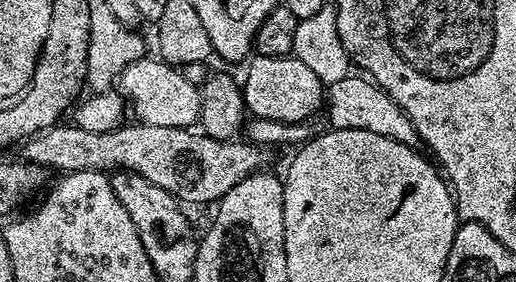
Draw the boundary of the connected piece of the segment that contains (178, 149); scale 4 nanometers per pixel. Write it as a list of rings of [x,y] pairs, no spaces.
[[[76,124],[65,125],[52,126],[26,139],[20,147],[20,157],[36,166],[44,166],[49,172],[53,172],[53,169],[61,170],[57,172],[122,170],[138,174],[143,180],[163,188],[163,192],[171,192],[185,204],[220,202],[223,195],[235,188],[235,184],[239,184],[247,176],[262,173],[274,154],[270,147],[258,146],[255,142],[212,138],[184,126],[159,128],[122,124],[118,130],[88,134]]]

